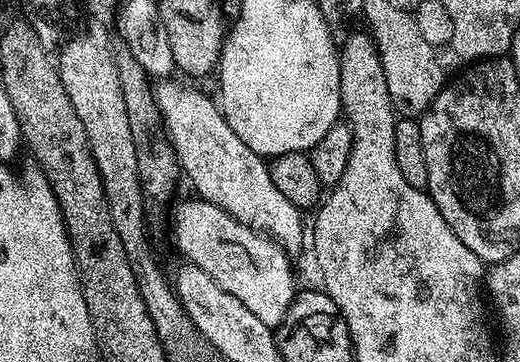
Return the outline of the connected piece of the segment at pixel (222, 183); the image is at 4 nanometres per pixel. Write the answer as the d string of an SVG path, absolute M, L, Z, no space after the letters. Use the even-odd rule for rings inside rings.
M162 80L155 85L156 104L163 116L164 128L175 150L181 171L186 178L188 176L197 191L195 192L197 197L226 210L236 221L242 222L247 228L256 232L264 232L290 254L295 253L294 250L302 247L303 244L305 247L306 224L304 228L303 213L282 194L278 186L274 185L265 157L258 155L246 145L246 142L243 142L242 138L238 137L238 134L234 133L234 130L230 129L230 124L226 122L224 113L220 111L213 97L210 99L204 93L174 81Z

